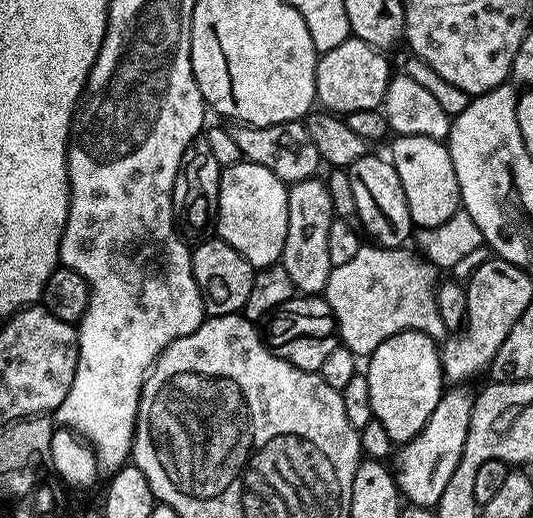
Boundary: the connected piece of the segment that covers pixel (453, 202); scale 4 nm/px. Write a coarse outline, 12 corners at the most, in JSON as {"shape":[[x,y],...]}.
{"shape":[[397,135],[388,157],[411,223],[436,228],[461,207],[445,141]]}

